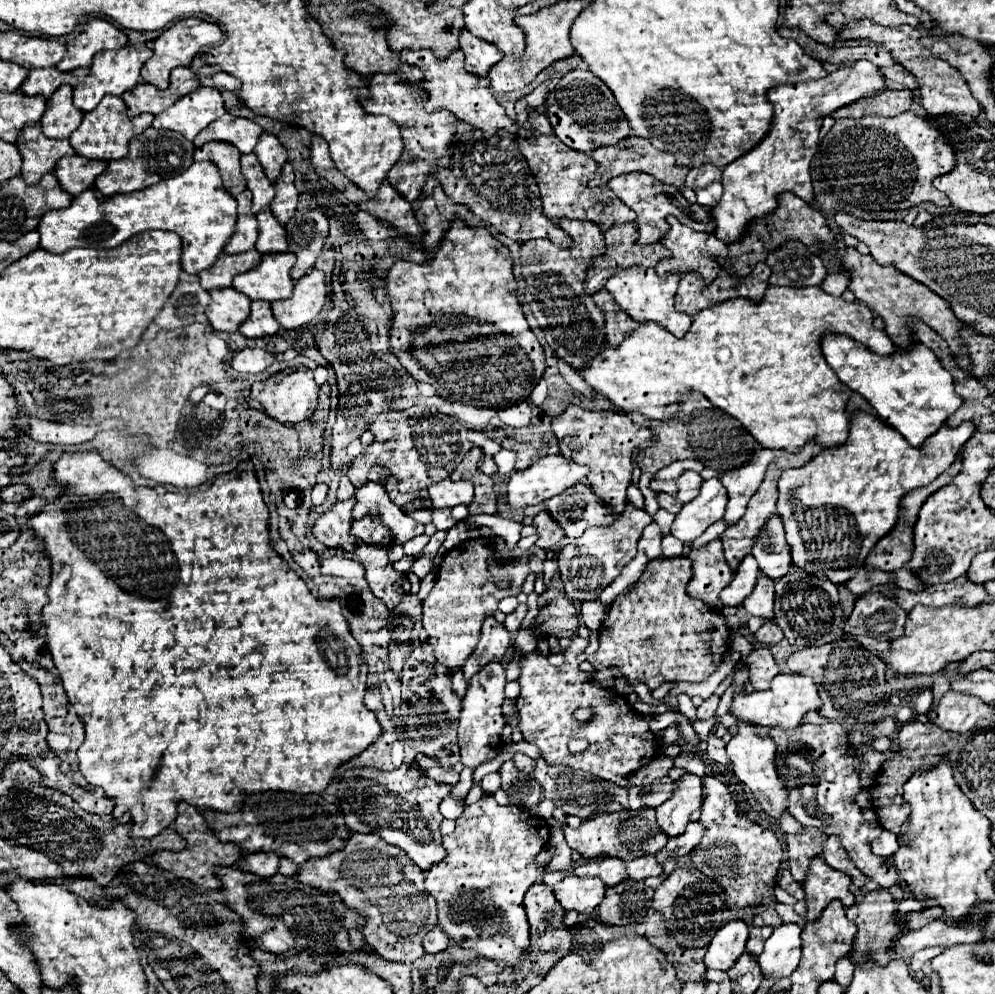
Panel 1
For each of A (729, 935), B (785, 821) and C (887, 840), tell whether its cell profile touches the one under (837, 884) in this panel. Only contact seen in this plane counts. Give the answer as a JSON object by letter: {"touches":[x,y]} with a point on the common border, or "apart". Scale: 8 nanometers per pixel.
{"A":"apart","B":"apart","C":"apart"}

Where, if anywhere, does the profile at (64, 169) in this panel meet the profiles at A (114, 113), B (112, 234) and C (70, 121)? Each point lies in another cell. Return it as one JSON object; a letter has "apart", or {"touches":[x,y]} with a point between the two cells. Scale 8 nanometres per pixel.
{"A":{"touches":[91,158]},"B":{"touches":[83,191]},"C":"apart"}

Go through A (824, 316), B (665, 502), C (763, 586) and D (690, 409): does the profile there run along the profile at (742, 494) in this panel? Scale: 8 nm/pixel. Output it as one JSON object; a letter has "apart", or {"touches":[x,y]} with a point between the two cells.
{"A":{"touches":[768,448]},"B":"apart","C":"apart","D":{"touches":[744,464]}}

